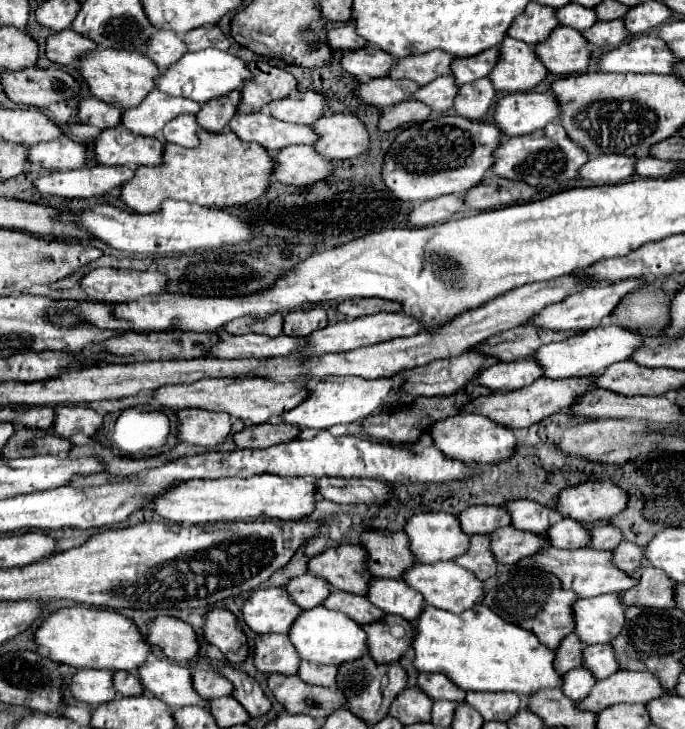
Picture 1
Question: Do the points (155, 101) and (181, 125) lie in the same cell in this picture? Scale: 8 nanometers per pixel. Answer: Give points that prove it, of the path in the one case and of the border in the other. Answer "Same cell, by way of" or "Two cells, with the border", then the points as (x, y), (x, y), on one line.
Two cells, with the border (161, 138), (161, 133), (164, 129), (164, 126), (168, 122), (171, 122), (174, 118), (176, 118), (176, 116), (181, 116), (182, 114), (196, 115)

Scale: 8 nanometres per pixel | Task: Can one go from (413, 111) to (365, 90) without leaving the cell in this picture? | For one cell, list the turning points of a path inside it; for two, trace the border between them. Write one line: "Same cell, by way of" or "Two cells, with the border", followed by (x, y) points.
Two cells, with the border (382, 110), (385, 108), (393, 107), (393, 105), (400, 104), (400, 102), (404, 102), (405, 99), (413, 99)

